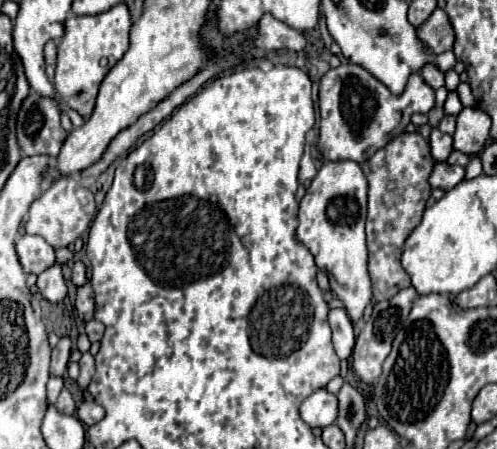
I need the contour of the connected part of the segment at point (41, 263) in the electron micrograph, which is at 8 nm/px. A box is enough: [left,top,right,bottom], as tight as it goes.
[17,236,55,274]

